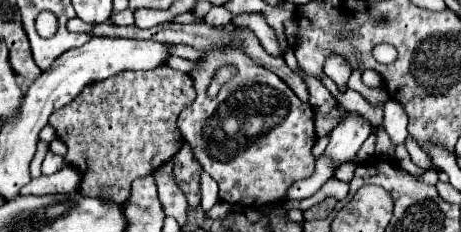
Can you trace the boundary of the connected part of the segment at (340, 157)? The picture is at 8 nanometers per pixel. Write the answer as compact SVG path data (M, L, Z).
M351 115L345 117L333 131L331 141L325 149L325 155L331 157L337 163L351 161L357 155L357 149L363 145L363 141L373 133L373 127L363 115Z

